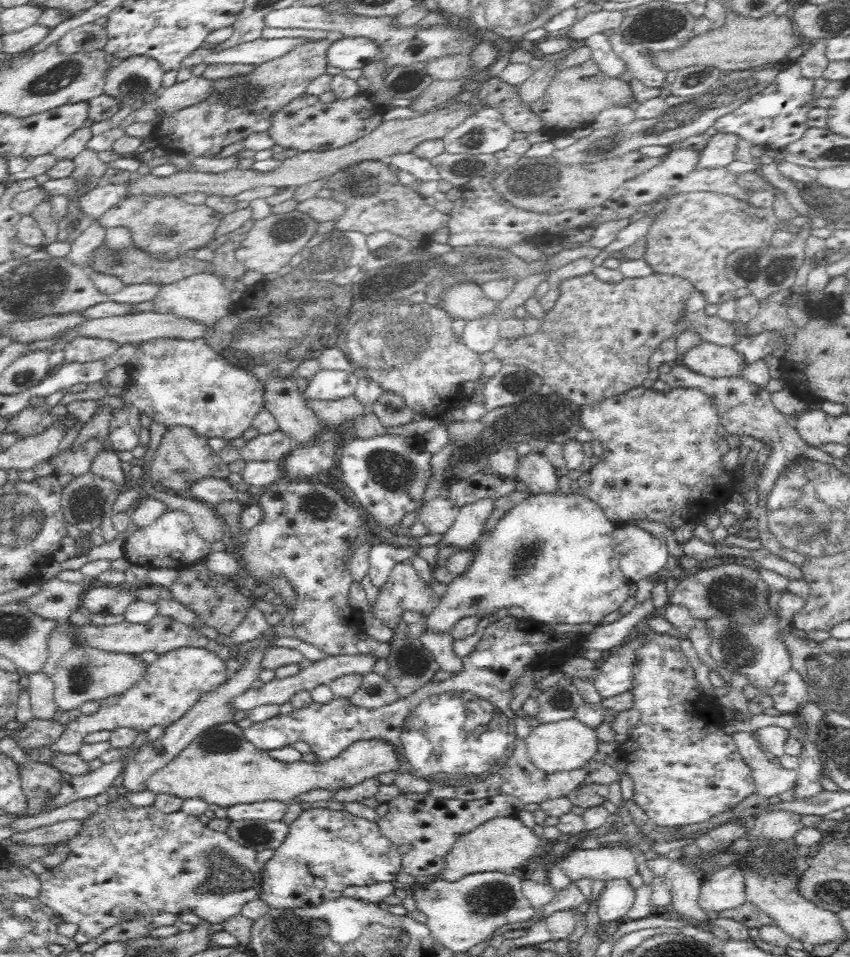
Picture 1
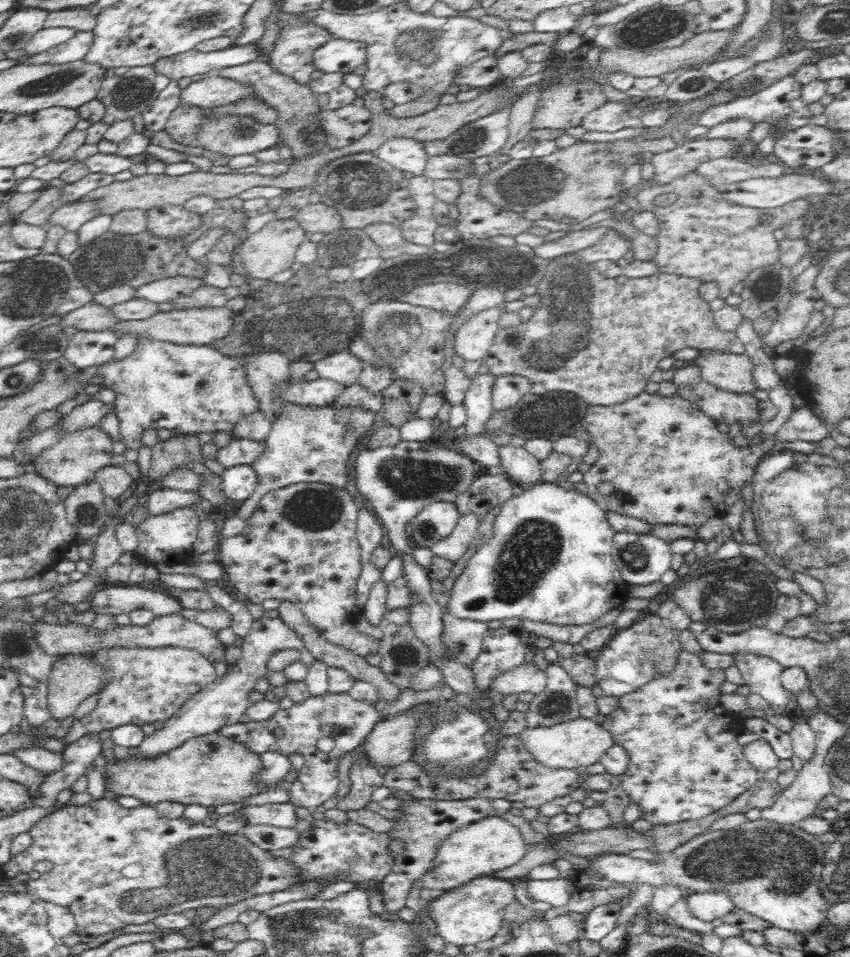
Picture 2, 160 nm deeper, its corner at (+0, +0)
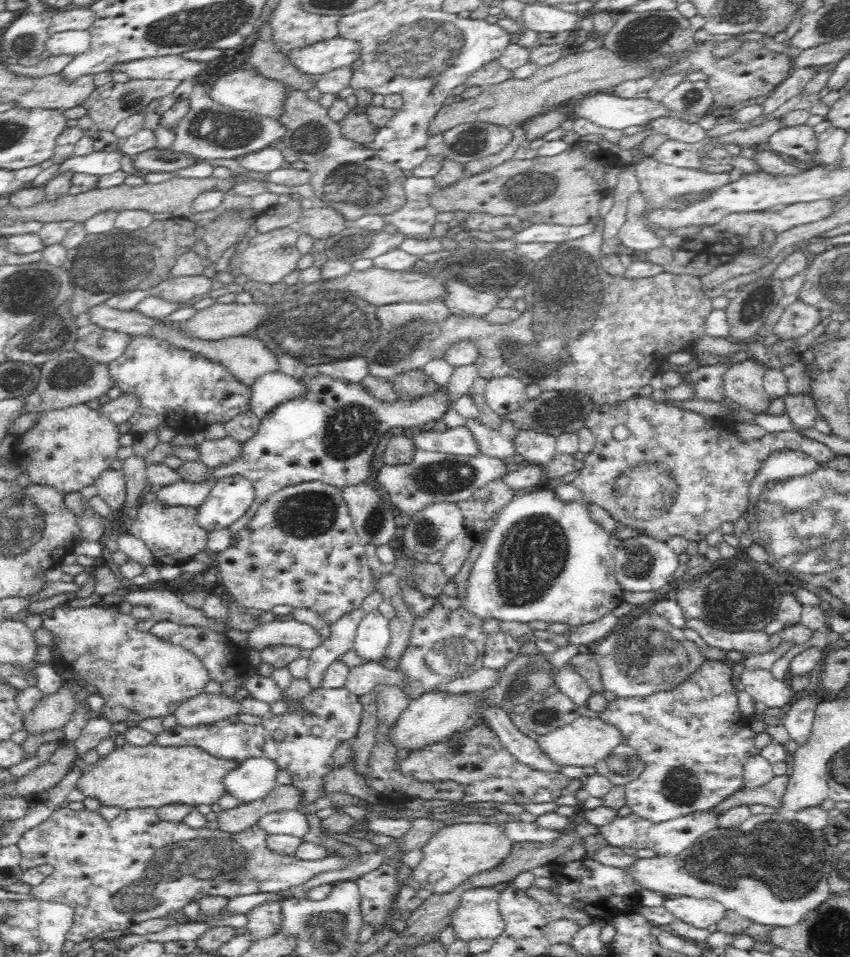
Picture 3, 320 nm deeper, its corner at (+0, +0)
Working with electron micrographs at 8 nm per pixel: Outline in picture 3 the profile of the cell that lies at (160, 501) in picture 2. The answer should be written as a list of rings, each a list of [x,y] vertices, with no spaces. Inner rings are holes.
[[[320,373],[312,377],[304,375],[298,381],[306,387],[304,396],[284,401],[266,414],[260,420],[258,432],[242,443],[232,462],[212,468],[202,482],[176,480],[162,487],[156,500],[165,506],[198,508],[219,480],[230,475],[247,478],[255,488],[255,500],[248,512],[230,526],[231,538],[234,538],[246,530],[270,494],[286,486],[320,481],[342,489],[348,484],[366,481],[372,473],[371,461],[376,446],[386,432],[400,427],[428,427],[442,418],[454,402],[449,397],[449,382],[421,396],[382,402],[361,383],[347,383]]]

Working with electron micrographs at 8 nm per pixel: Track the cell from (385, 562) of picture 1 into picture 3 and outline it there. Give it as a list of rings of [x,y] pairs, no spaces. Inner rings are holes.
[[[374,609],[357,627],[353,650],[364,662],[380,663],[391,640],[390,619]]]

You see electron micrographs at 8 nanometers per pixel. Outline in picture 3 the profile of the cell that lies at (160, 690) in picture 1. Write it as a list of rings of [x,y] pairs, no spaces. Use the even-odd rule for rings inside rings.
[[[100,602],[94,603],[88,607],[72,607],[65,603],[65,605],[60,605],[55,608],[50,608],[44,610],[38,616],[41,618],[41,627],[48,631],[52,635],[54,645],[56,646],[54,652],[58,652],[59,655],[59,670],[68,676],[74,677],[77,681],[80,681],[86,687],[91,690],[95,690],[96,693],[100,694],[104,700],[106,700],[105,705],[101,708],[103,716],[112,722],[140,722],[140,720],[146,720],[150,716],[154,718],[163,718],[168,716],[168,714],[173,714],[174,710],[178,708],[181,704],[184,704],[189,698],[193,696],[204,693],[204,688],[208,684],[208,673],[206,667],[202,665],[202,662],[198,660],[198,657],[191,654],[188,650],[181,648],[178,645],[171,644],[170,642],[161,640],[160,638],[154,636],[150,632],[140,632],[137,625],[140,620],[136,620],[131,613],[120,613],[119,607],[117,605],[112,606],[102,606]]]

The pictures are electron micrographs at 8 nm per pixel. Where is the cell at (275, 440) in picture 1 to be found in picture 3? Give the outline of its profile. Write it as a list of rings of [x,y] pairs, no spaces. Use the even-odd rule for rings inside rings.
[[[228,435],[215,440],[204,439],[196,448],[198,460],[211,469],[216,466],[224,466],[238,456],[240,446],[242,446],[241,442],[236,442]]]

